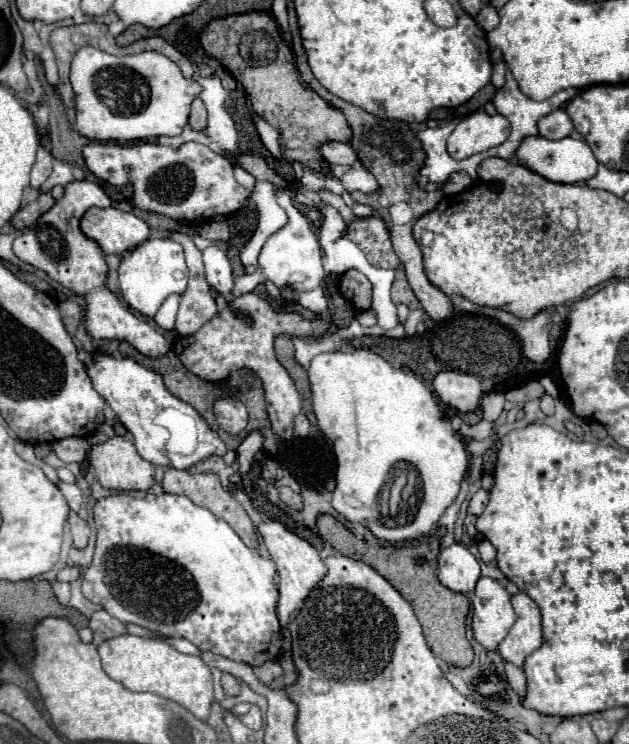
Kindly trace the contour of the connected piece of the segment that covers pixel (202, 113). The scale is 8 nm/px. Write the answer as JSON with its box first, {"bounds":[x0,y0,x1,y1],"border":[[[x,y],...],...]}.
{"bounds":[189,98,207,132],"border":[[[197,98],[195,104],[191,106],[191,116],[189,116],[189,126],[197,132],[203,132],[207,128],[207,110],[203,102]]]}

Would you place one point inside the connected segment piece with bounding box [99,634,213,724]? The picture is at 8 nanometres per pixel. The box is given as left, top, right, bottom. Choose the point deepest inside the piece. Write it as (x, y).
(141, 664)

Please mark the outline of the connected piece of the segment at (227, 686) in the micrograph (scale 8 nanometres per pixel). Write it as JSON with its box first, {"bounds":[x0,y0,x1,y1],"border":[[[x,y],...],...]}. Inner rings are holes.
{"bounds":[221,674,241,696],"border":[[[223,674],[221,676],[221,686],[223,686],[225,696],[237,696],[239,690],[241,690],[241,682],[231,674]]]}

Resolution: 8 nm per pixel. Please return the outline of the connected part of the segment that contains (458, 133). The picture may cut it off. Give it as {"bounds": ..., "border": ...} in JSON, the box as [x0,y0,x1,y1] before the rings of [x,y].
{"bounds":[447,112,511,160],"border":[[[475,112],[475,114],[467,116],[465,120],[461,120],[457,124],[457,128],[451,132],[451,136],[447,138],[447,152],[453,160],[465,160],[473,154],[479,154],[479,152],[485,152],[493,146],[503,144],[509,138],[509,132],[511,132],[511,124],[505,116],[501,116],[501,114],[489,116],[487,112]]]}

